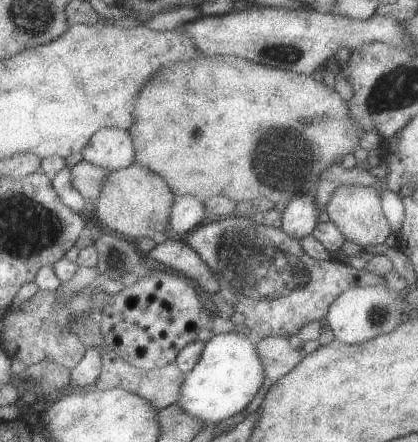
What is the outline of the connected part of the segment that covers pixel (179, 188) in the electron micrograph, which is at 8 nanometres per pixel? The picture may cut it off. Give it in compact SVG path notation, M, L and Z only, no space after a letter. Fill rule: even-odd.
M213 56L213 58L195 58L195 60L189 60L189 62L175 62L171 64L169 68L163 68L159 70L159 74L155 74L145 86L143 90L139 92L139 104L137 104L137 114L134 116L133 124L127 130L128 134L131 135L131 140L133 141L135 147L135 156L134 163L137 163L139 166L148 168L151 172L157 173L159 176L162 176L169 185L169 188L174 192L175 195L191 195L200 198L202 201L206 201L211 197L217 195L223 195L227 198L230 198L232 201L239 203L240 201L251 202L253 199L260 197L268 198L270 201L273 201L275 204L284 204L287 206L287 202L292 198L298 197L303 193L316 194L317 182L320 179L320 174L332 164L339 164L343 157L347 153L353 153L355 147L359 147L359 139L365 133L362 131L358 124L350 117L348 113L348 104L341 99L341 96L334 90L331 82L324 80L319 75L311 76L304 75L301 73L292 73L291 71L284 71L281 69L276 69L273 67L268 67L267 65L260 65L259 63L254 63L253 61L236 57L236 56Z

